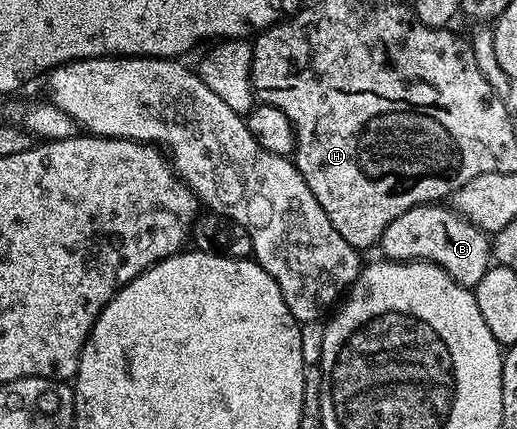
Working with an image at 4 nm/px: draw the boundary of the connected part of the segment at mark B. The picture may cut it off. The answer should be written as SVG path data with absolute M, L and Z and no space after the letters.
M441 202L422 203L419 207L408 209L400 213L400 217L393 219L384 229L380 240L380 248L387 260L390 261L425 261L435 263L442 267L462 287L475 288L478 286L480 277L492 266L492 239L486 232L482 231L476 225L472 225L465 219L460 212L455 211L449 205L443 205Z

